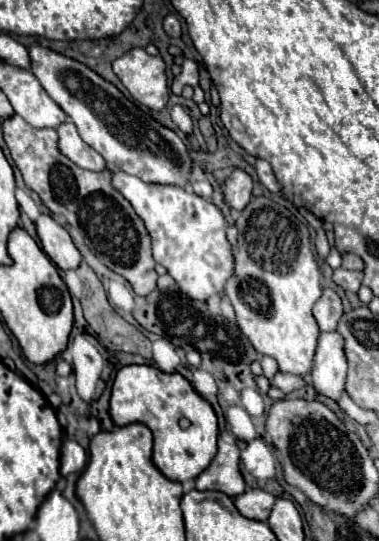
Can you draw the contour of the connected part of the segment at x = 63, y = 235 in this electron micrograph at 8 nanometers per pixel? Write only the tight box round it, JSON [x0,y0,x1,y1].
[34,214,82,270]

